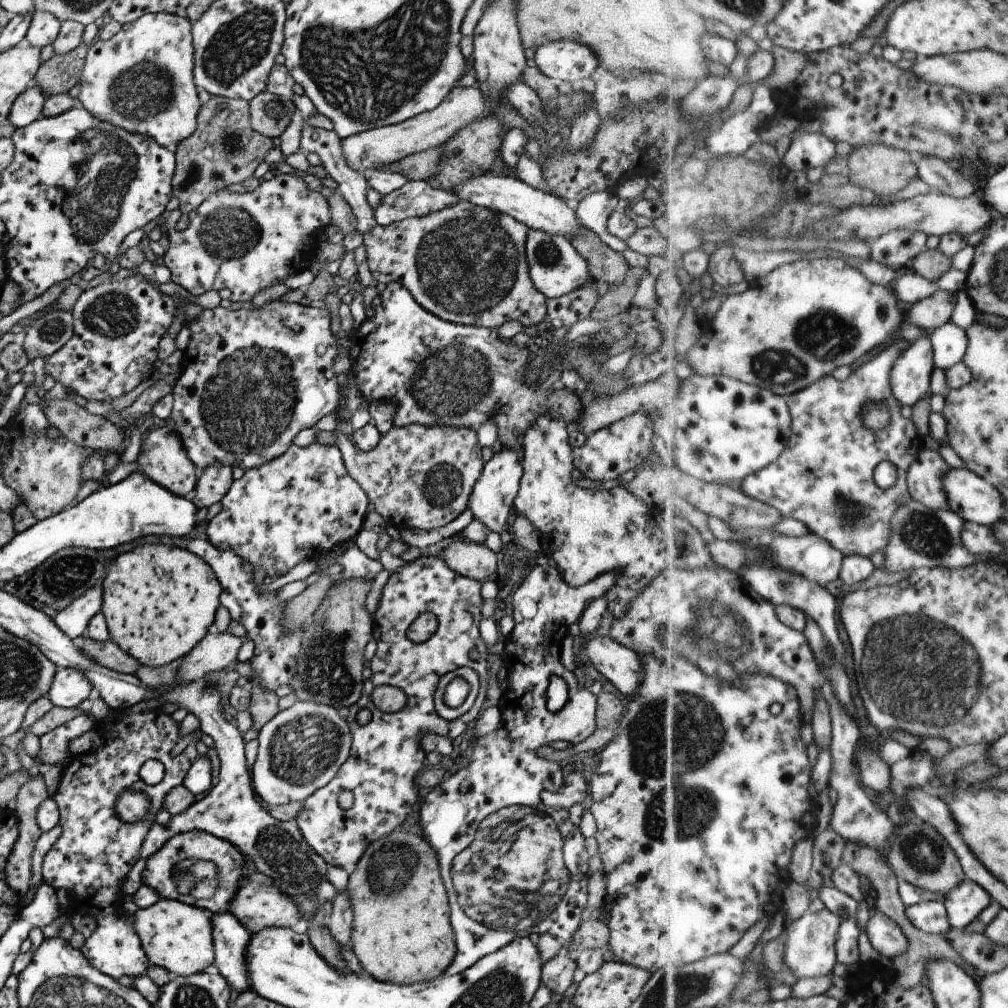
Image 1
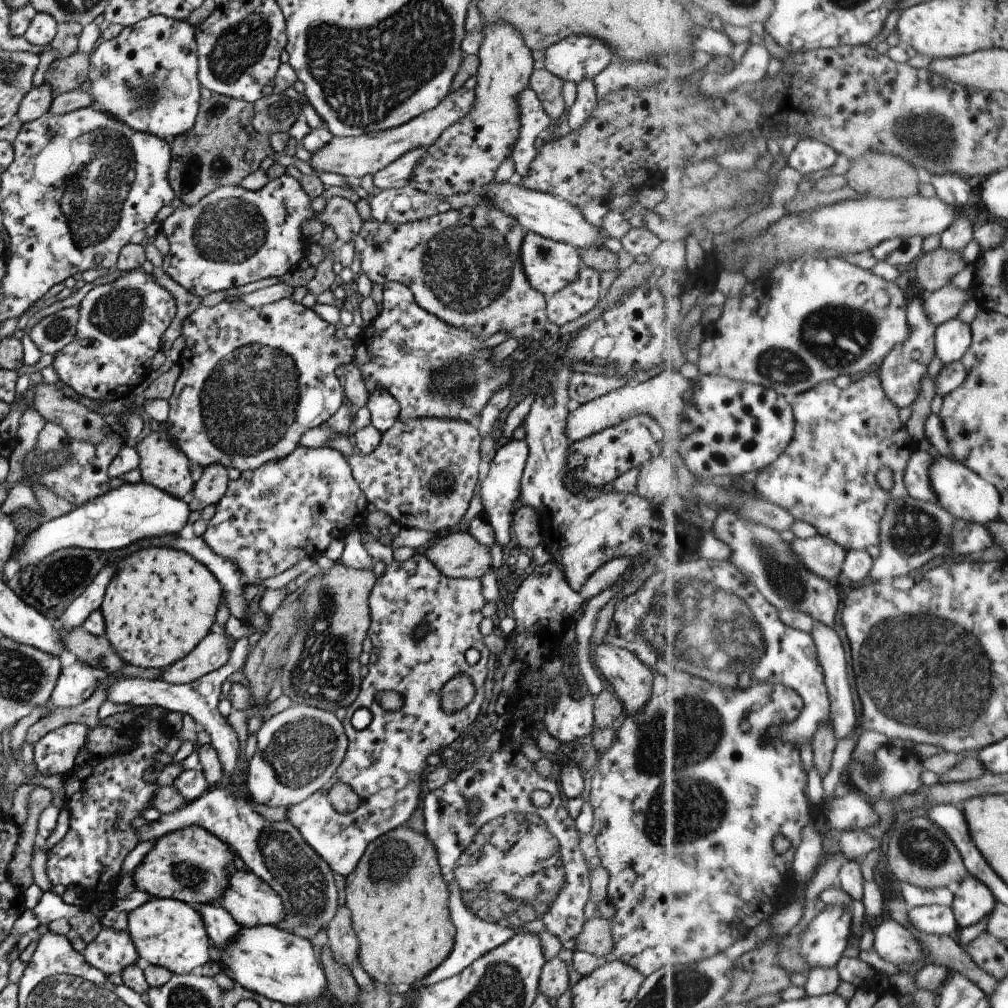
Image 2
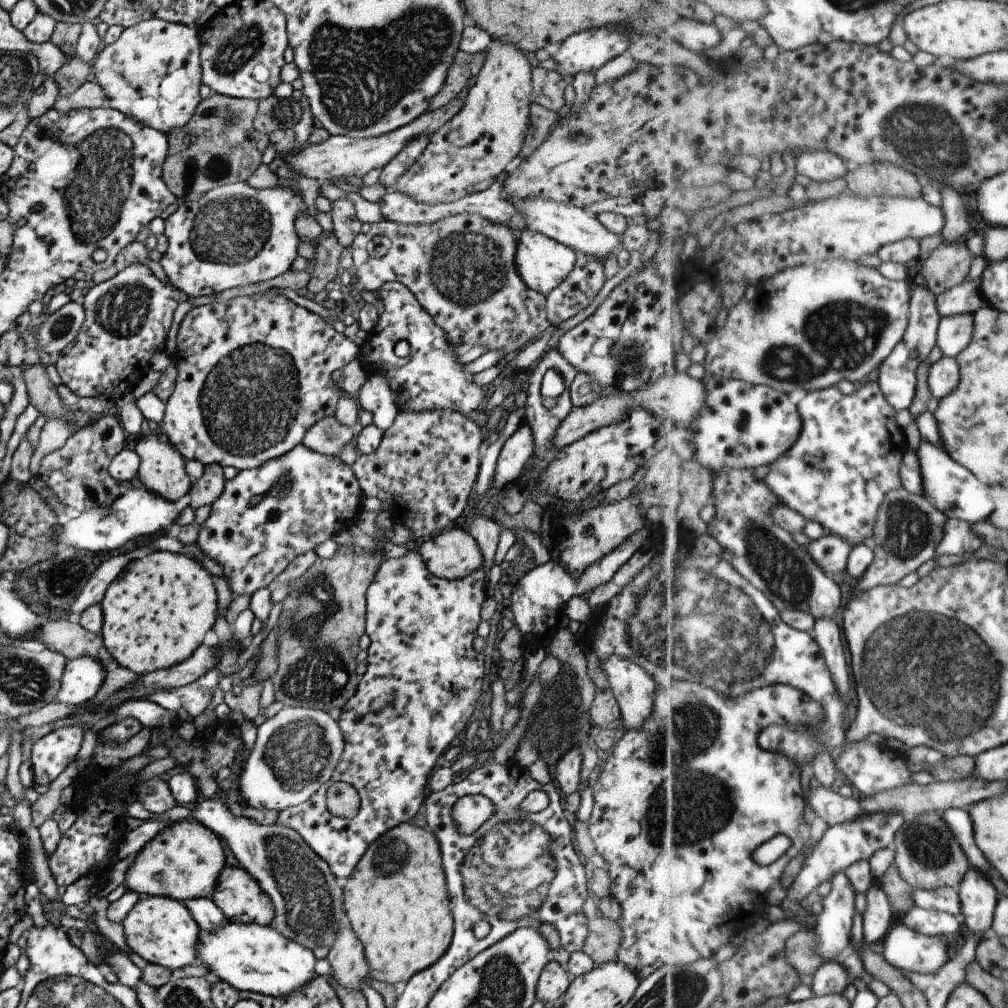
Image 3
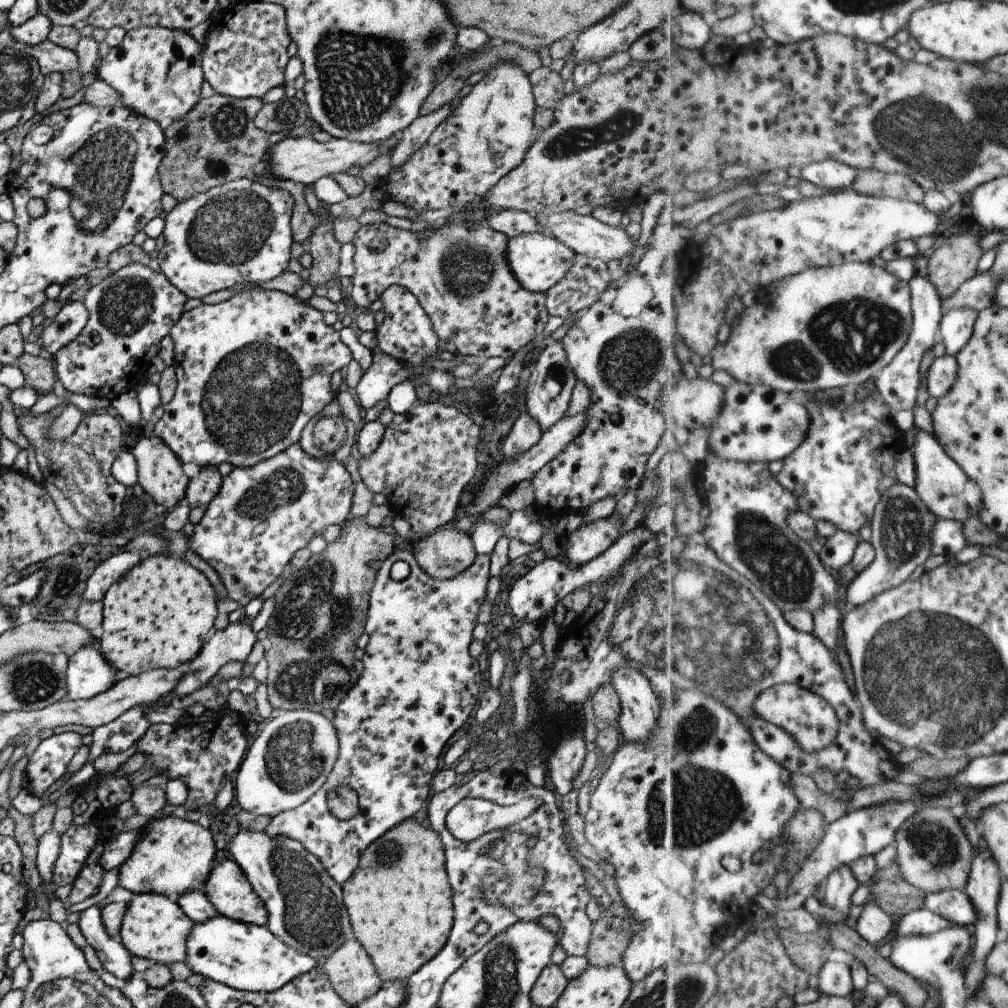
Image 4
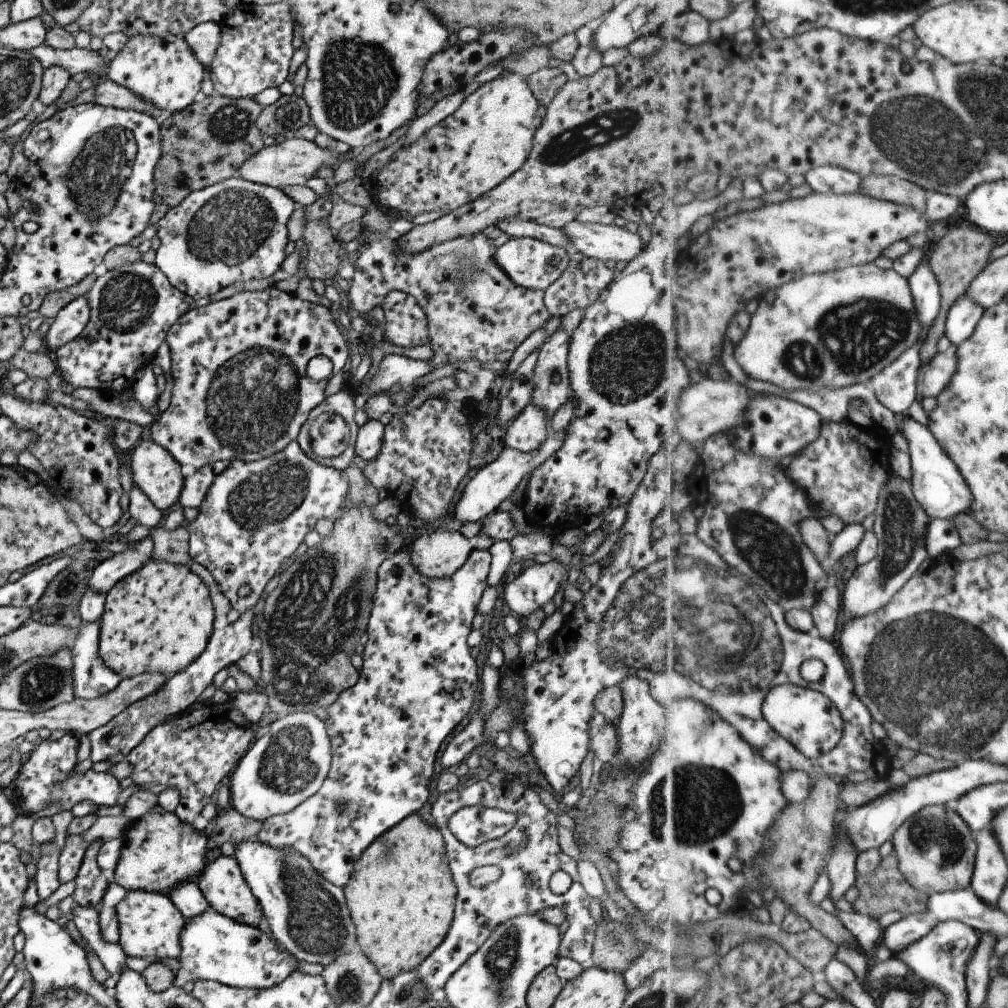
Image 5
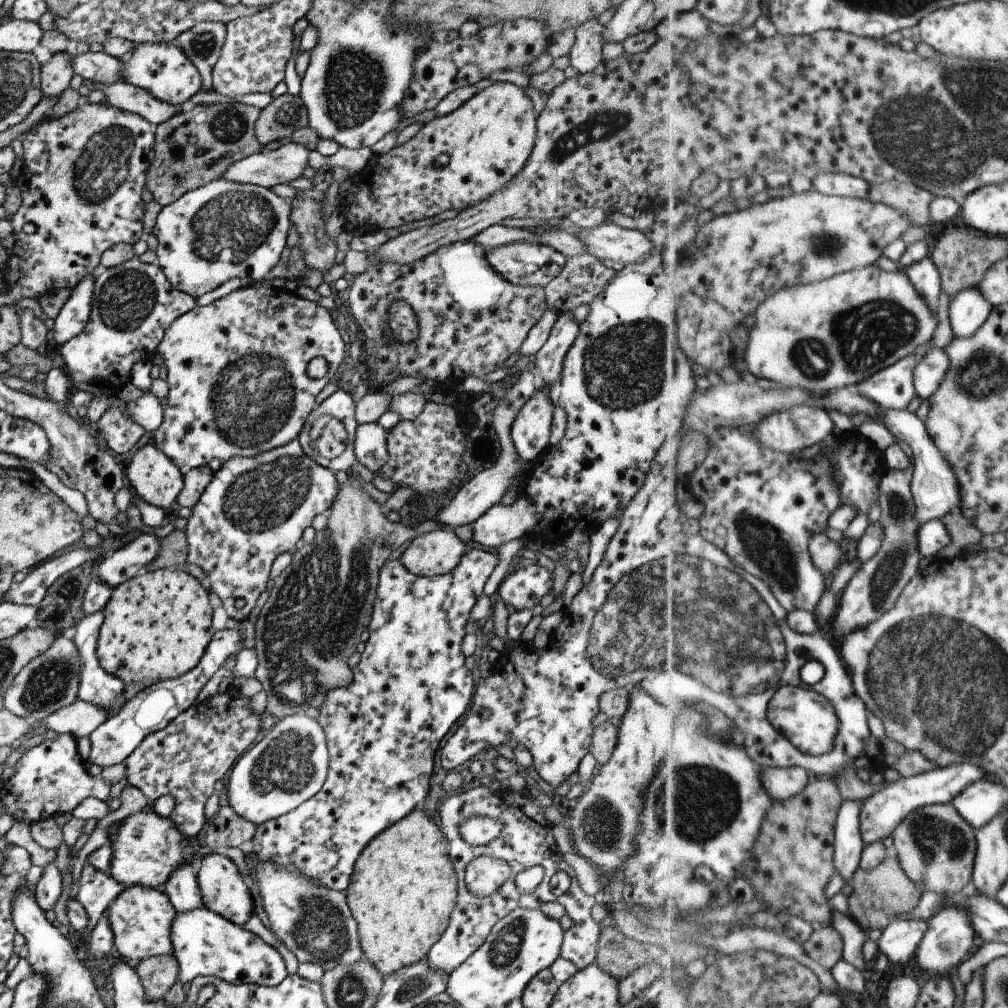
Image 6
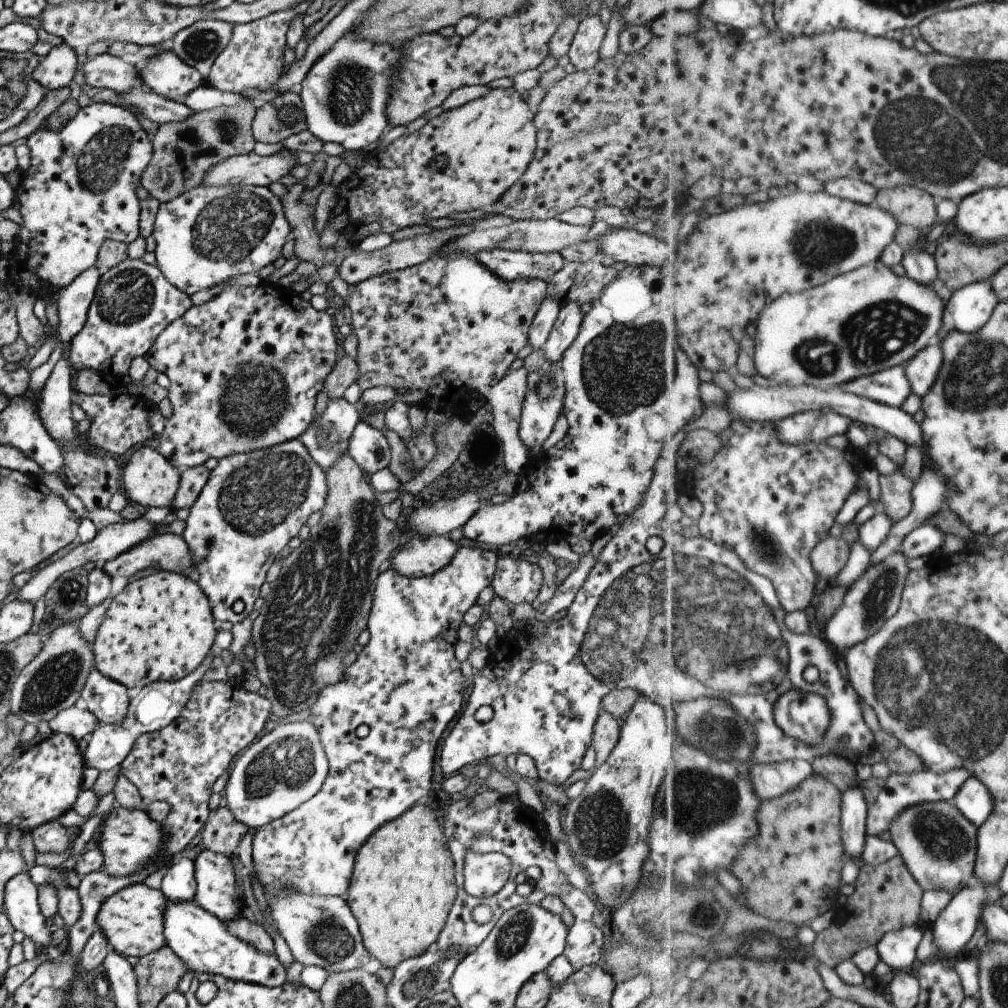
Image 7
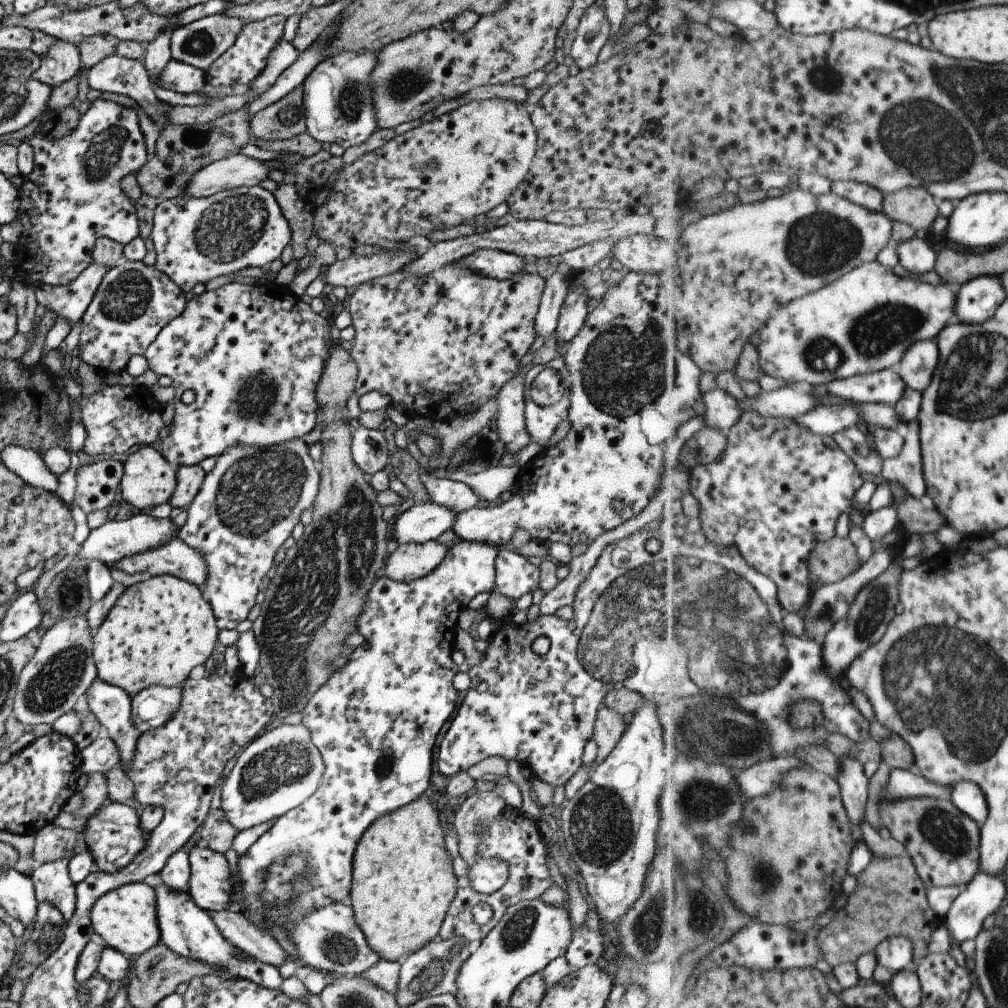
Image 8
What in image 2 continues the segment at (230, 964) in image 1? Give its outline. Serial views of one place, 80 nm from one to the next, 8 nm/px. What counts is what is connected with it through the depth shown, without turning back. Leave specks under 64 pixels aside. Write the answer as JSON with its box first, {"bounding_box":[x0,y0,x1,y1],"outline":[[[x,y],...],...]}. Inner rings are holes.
{"bounding_box":[193,903,240,952],"outline":[[[199,903],[193,907],[200,914],[205,934],[211,942],[213,952],[220,951],[239,931],[240,926],[235,924],[232,916],[215,903]]]}

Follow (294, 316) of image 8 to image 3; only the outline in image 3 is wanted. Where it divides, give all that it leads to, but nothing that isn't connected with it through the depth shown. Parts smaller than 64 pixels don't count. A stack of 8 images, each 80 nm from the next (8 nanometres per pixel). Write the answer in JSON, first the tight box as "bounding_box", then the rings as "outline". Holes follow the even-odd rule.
{"bounding_box":[158,290,358,471],"outline":[[[266,290],[253,293],[251,296],[235,297],[226,303],[214,301],[193,307],[181,320],[176,334],[176,347],[172,354],[172,362],[177,369],[176,381],[169,400],[164,402],[164,413],[158,425],[167,440],[185,461],[198,460],[203,466],[233,466],[235,470],[239,471],[257,468],[260,464],[289,452],[291,448],[301,442],[307,428],[318,420],[334,414],[341,389],[338,384],[333,384],[331,381],[331,372],[351,362],[358,354],[358,347],[354,342],[345,339],[341,333],[336,332],[332,325],[325,322],[320,315],[296,305],[277,290]]]}

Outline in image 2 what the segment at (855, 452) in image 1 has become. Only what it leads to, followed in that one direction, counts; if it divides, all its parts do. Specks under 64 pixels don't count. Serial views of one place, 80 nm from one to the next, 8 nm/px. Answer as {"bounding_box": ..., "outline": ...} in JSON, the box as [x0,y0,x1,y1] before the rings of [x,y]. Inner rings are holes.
{"bounding_box":[753,366,918,552],"outline":[[[879,366],[847,388],[839,388],[829,381],[792,397],[791,404],[797,421],[796,435],[785,454],[761,474],[757,474],[753,486],[761,499],[786,508],[798,521],[811,523],[819,534],[831,537],[844,546],[847,552],[879,546],[882,518],[889,502],[909,496],[904,474],[909,459],[918,450],[918,441],[911,436],[907,423],[901,422],[899,418],[899,407],[893,404],[885,392],[880,376],[882,372],[883,368]],[[881,468],[888,468],[892,472],[893,487],[890,491],[877,485],[877,472]]]}

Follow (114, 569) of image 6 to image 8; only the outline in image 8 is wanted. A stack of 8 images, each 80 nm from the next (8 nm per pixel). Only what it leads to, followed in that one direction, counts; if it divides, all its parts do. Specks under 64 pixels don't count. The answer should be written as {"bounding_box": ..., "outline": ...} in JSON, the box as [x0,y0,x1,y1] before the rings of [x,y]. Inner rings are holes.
{"bounding_box":[114,536,208,588],"outline":[[[178,536],[164,545],[117,561],[114,568],[125,574],[147,572],[149,576],[171,575],[197,588],[205,584],[208,568],[197,549],[185,544]]]}

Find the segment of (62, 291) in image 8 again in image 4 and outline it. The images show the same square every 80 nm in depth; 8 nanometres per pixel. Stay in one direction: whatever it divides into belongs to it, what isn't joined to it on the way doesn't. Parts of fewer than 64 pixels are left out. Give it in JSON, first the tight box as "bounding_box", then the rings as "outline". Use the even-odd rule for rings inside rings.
{"bounding_box":[41,297,88,355],"outline":[[[73,297],[61,305],[59,312],[53,316],[51,323],[41,333],[41,348],[54,355],[61,347],[72,342],[87,324],[88,312],[80,297]]]}

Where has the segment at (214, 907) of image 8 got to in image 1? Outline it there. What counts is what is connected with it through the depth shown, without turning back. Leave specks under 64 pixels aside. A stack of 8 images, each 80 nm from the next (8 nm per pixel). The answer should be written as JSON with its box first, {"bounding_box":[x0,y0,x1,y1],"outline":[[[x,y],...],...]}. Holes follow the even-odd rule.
{"bounding_box":[228,872,300,933],"outline":[[[253,872],[243,876],[236,893],[229,901],[228,910],[245,928],[248,933],[259,932],[265,927],[289,927],[296,929],[300,914],[297,912],[291,899],[282,893],[277,885],[274,885],[261,873]]]}

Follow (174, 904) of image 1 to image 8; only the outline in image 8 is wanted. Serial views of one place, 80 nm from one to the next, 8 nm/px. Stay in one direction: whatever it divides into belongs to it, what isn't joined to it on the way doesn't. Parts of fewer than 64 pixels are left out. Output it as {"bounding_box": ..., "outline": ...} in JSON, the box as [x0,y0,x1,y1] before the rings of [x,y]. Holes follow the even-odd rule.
{"bounding_box":[89,882,159,959],"outline":[[[145,882],[127,883],[101,895],[89,911],[90,925],[107,947],[114,948],[128,959],[159,942],[156,921],[156,894]]]}

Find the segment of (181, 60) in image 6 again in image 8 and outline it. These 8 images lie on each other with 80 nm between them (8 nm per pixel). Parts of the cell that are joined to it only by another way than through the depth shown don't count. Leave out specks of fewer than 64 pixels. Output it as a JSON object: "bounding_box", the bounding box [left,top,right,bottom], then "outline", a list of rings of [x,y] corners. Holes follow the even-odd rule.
{"bounding_box":[158,58,206,95],"outline":[[[170,58],[161,66],[158,83],[178,95],[190,95],[199,92],[206,82],[204,71]]]}

